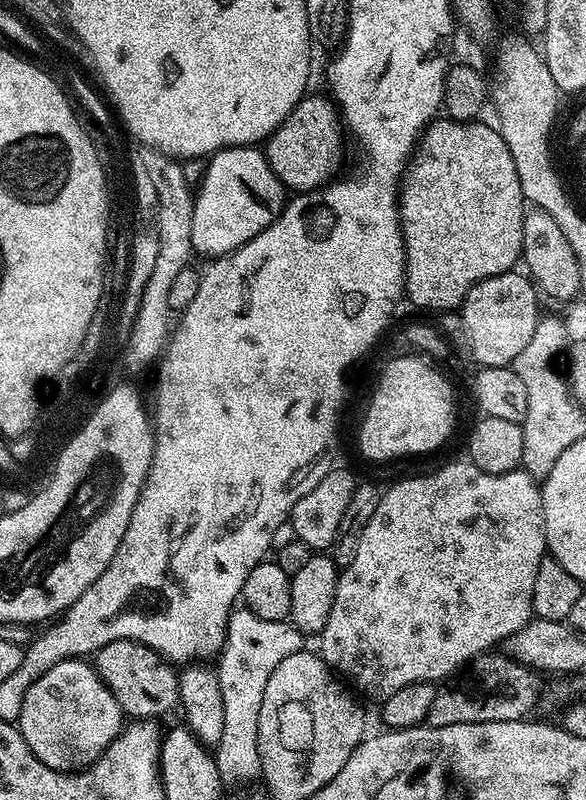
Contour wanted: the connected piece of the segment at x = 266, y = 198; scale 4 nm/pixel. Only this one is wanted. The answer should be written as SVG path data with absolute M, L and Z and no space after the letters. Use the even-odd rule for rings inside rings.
M256 146L224 148L207 157L205 164L208 165L204 168L204 181L194 192L193 253L207 258L229 256L280 217L286 203L286 189Z

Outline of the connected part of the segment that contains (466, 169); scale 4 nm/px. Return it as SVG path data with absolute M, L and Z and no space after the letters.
M437 118L424 129L415 152L402 177L398 189L398 211L400 214L400 230L404 239L404 290L407 303L416 308L429 308L432 312L448 312L459 309L464 303L466 294L478 281L503 272L513 271L522 260L522 222L526 211L526 201L522 194L522 186L518 182L518 170L514 170L514 158L510 158L510 150L499 131L491 123L461 122L451 118Z

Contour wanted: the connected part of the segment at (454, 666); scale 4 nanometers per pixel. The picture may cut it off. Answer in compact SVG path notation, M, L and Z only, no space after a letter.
M470 462L463 463L444 464L429 476L412 476L409 480L398 481L393 488L385 487L378 502L378 510L374 510L370 522L366 522L358 538L358 550L354 550L350 566L343 568L337 575L334 606L330 606L330 618L326 618L326 626L320 631L318 652L328 667L339 673L357 693L365 692L366 695L373 696L376 702L383 702L390 694L402 690L402 686L410 686L414 682L430 684L447 681L475 656L495 649L506 637L522 630L528 625L528 621L533 619L534 578L538 575L538 562L542 562L548 546L544 533L541 485L529 472L523 470L506 474L486 474Z

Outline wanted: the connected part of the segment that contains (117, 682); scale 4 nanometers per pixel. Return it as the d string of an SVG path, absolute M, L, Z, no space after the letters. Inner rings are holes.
M115 640L102 650L95 653L96 672L104 679L103 687L114 694L114 698L120 703L120 708L124 711L125 717L137 720L150 720L161 718L173 707L174 709L180 702L180 678L177 669L163 660L160 655L150 646L139 644L133 640Z

